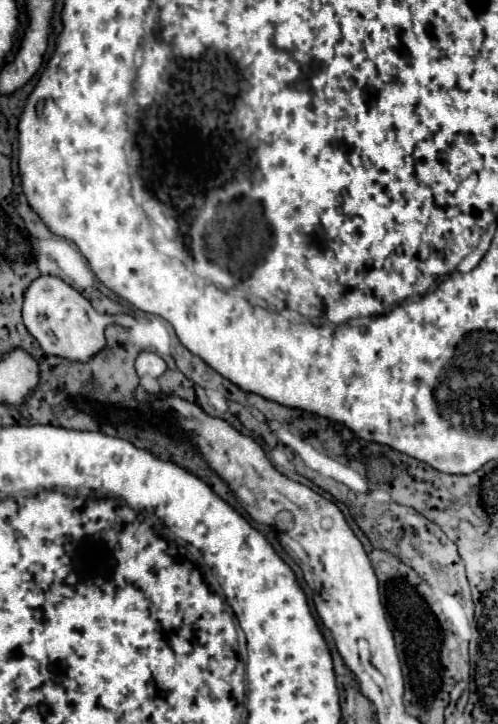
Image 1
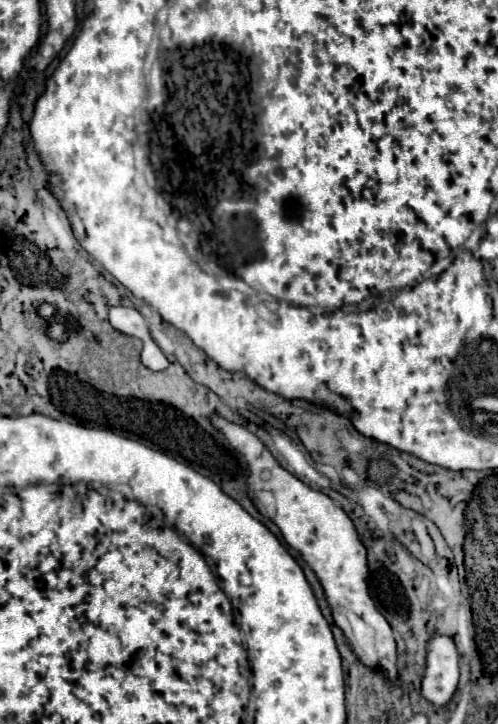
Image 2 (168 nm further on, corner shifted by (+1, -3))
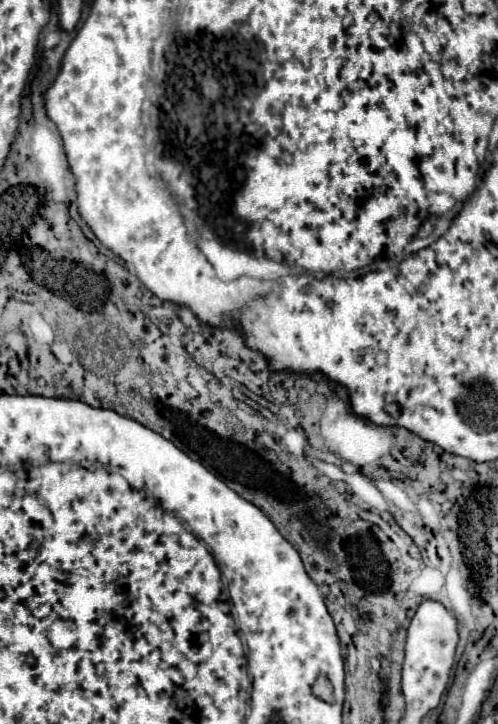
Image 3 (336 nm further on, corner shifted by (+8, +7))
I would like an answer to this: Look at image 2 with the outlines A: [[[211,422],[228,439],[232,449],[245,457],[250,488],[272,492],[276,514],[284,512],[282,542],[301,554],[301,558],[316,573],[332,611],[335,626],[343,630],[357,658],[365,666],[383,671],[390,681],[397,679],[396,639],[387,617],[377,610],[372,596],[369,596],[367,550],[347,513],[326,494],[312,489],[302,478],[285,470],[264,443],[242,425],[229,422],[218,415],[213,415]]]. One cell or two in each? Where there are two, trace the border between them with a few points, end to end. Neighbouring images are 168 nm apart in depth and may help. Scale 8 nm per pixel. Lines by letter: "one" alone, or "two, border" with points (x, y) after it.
A: one

